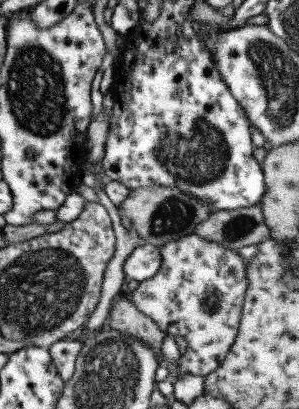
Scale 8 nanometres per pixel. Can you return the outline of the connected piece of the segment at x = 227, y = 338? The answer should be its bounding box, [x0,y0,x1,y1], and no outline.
[127,233,248,376]

